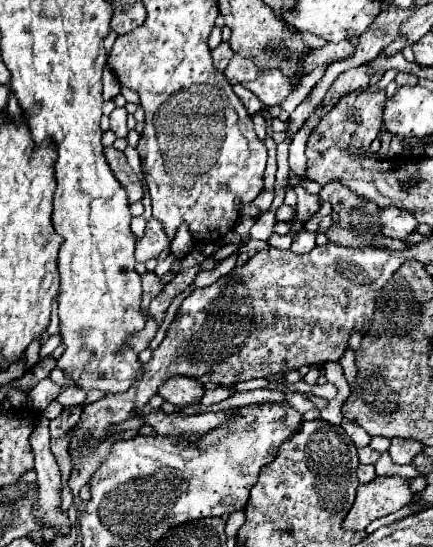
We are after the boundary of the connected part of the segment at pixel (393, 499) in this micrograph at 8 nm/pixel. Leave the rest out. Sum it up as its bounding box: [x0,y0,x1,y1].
[343,476,413,530]

